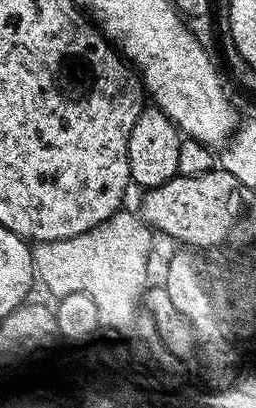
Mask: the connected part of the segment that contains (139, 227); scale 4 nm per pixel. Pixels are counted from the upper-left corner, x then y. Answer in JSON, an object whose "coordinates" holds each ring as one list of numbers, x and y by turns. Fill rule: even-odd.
{"coordinates":[[119,209,110,219,67,239,34,242,31,250,40,282,42,279,49,287,87,291,95,297,102,320,129,325,139,310,137,302,149,271,155,232,140,214,125,210]]}

